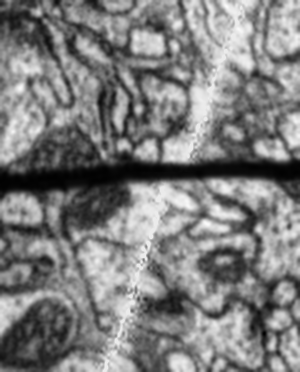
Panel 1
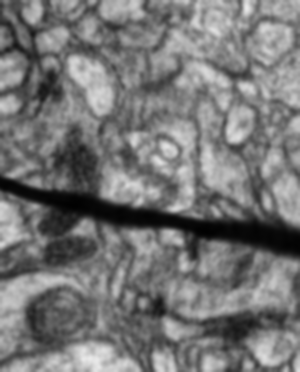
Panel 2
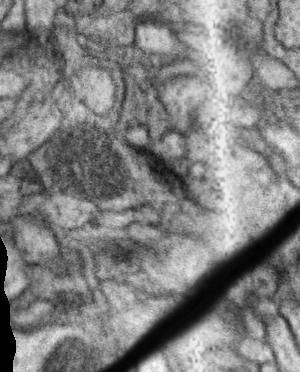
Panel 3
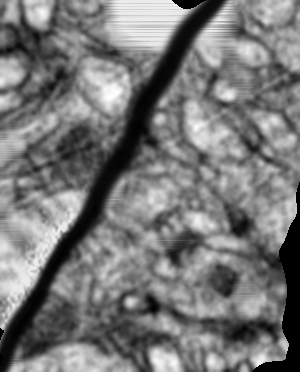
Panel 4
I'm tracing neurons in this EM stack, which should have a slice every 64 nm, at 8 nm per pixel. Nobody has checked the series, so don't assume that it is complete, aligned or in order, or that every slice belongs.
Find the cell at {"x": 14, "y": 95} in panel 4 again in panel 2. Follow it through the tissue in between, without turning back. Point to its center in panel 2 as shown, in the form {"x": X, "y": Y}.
{"x": 14, "y": 101}

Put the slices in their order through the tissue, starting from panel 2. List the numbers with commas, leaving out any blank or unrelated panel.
2, 4, 3, 1

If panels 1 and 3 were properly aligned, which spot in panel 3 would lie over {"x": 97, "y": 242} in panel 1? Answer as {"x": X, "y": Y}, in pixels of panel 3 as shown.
{"x": 114, "y": 286}

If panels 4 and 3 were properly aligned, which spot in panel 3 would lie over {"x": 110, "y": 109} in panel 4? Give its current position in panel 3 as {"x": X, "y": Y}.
{"x": 104, "y": 110}

